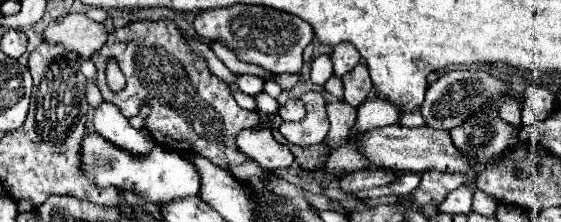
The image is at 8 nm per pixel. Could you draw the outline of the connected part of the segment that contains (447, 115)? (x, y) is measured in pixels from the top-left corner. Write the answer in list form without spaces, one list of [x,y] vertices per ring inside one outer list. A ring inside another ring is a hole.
[[[455,70],[443,74],[435,84],[427,88],[425,100],[421,104],[421,116],[427,126],[431,128],[441,128],[441,130],[451,130],[459,124],[463,124],[473,112],[477,112],[483,104],[493,102],[495,96],[501,96],[511,88],[509,82],[503,82],[483,70]]]

